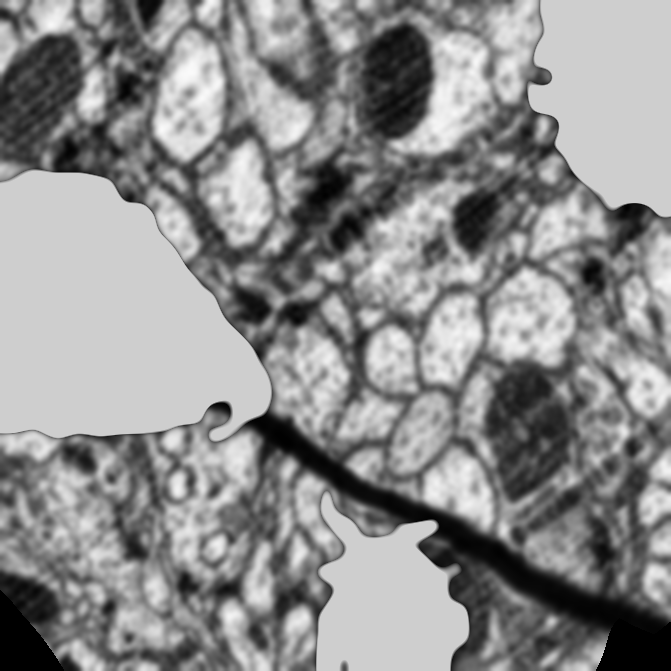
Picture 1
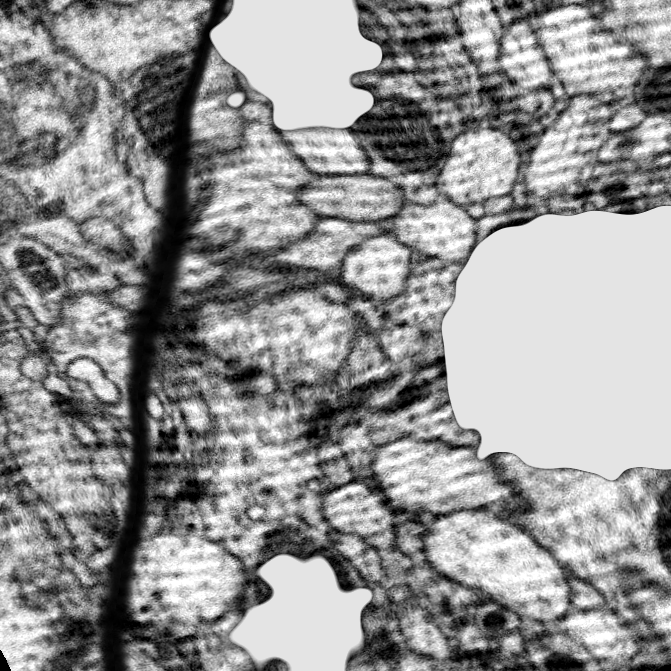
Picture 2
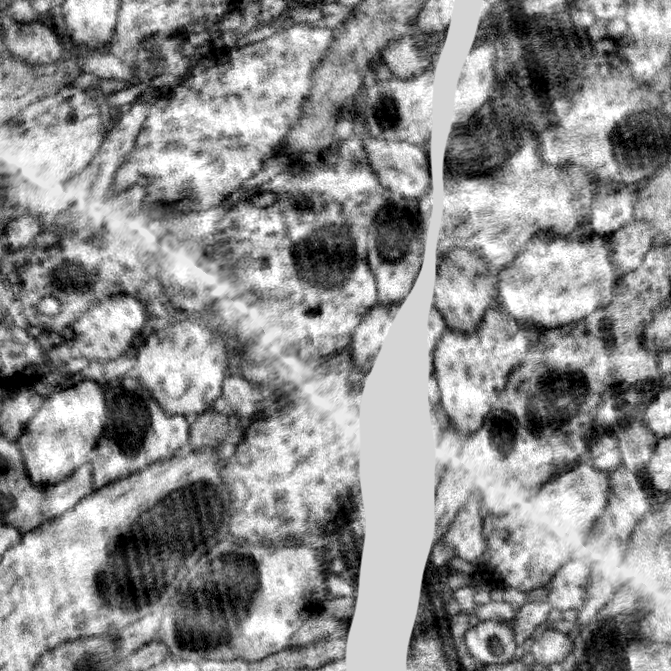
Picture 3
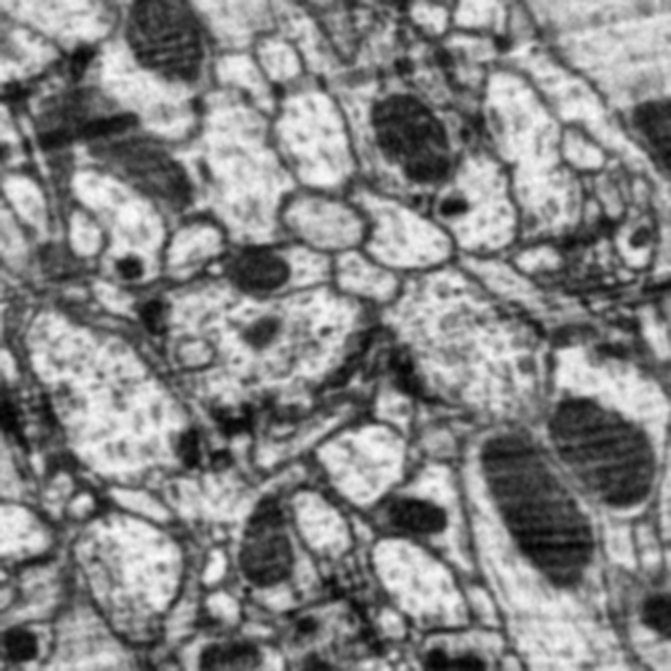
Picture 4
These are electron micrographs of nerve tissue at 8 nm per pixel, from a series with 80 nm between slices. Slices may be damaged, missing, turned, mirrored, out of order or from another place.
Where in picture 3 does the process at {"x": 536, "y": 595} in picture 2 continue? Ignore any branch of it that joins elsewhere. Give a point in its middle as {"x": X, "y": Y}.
{"x": 59, "y": 438}

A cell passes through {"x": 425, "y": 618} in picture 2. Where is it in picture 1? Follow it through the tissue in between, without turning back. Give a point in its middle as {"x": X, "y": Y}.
{"x": 91, "y": 102}

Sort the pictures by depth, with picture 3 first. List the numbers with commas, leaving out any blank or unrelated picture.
3, 4, 1, 2

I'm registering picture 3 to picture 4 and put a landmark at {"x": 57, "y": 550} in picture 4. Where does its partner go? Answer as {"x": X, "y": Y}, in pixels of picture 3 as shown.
{"x": 74, "y": 70}

